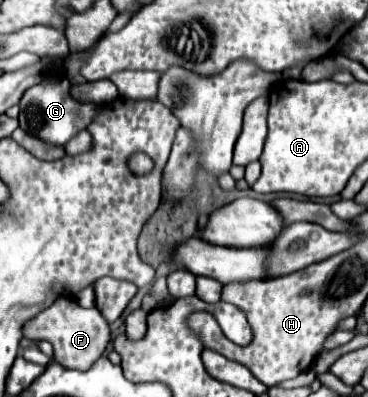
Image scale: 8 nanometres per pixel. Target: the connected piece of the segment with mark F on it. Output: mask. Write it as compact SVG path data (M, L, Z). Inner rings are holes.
M59 297L51 307L37 313L23 325L23 337L45 339L53 345L53 359L67 367L87 371L111 343L111 327L99 309L83 309L73 297Z

